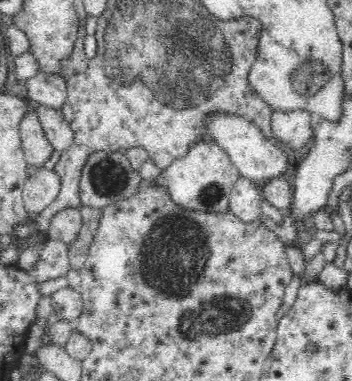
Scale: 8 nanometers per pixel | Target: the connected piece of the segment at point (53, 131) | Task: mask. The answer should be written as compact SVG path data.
M38 103L33 104L39 123L46 133L49 143L55 151L62 153L74 142L74 131L65 121L60 110L53 109Z

